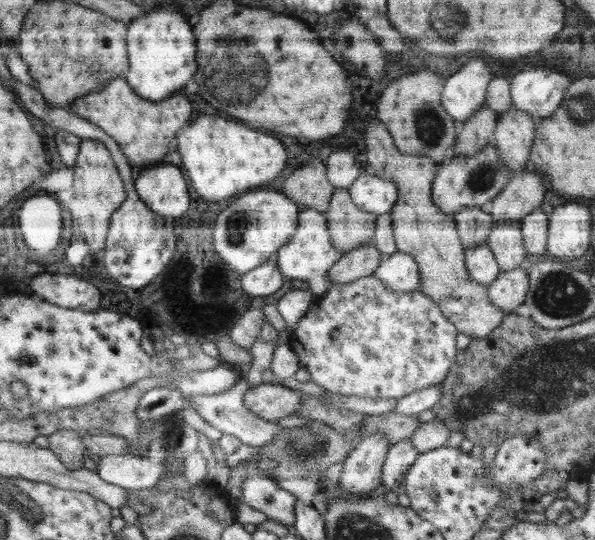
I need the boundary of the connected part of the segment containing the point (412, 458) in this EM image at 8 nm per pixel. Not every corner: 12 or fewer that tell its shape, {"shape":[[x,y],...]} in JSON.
{"shape":[[409,439],[390,445],[382,484],[401,491],[419,453]]}

